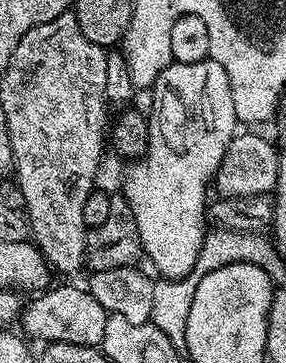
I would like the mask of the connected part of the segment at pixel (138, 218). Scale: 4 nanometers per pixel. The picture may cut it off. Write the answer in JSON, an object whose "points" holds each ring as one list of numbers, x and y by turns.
{"points":[[174,61,168,65,165,70,158,75,155,83,152,85,153,91,153,112,148,114,149,122,149,151,144,158,141,173,129,173,125,177,125,189,123,196,127,199,127,203,131,207,131,211,135,215,135,227,139,227,139,239,141,240,141,252,149,261,158,269,162,278,182,278,195,267,196,260,199,259,200,249,204,245,205,236,207,234,207,222,205,219,205,209,207,206,207,198,205,192,210,191,214,184,214,177,217,168,220,167,220,161,224,157,224,153,228,149,235,134,235,118,233,116,233,100,231,99,231,83,227,79,227,71,223,71,223,67,219,67,219,63,214,61,200,61,199,63,179,63]]}

